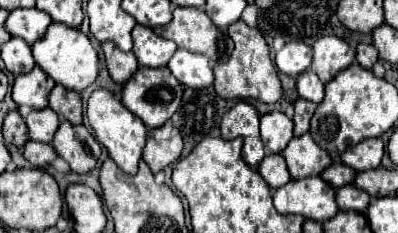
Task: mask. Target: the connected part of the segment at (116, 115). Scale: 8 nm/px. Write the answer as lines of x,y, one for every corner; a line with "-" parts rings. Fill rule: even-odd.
95,90
87,102
87,118
89,124
97,136
97,140
107,148
109,156
117,162
117,166
125,172
125,174
135,174
137,172
137,164
141,160
141,152
145,146
145,138
147,138
147,126
141,122
139,116
131,114
121,100
111,94
109,90

